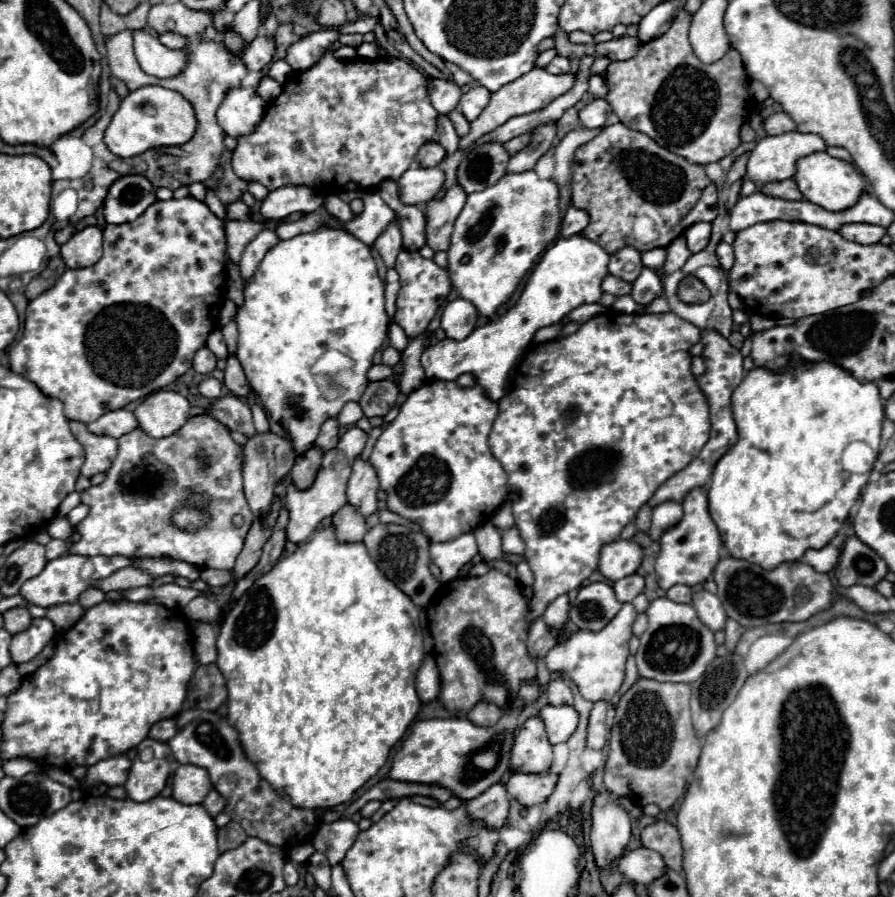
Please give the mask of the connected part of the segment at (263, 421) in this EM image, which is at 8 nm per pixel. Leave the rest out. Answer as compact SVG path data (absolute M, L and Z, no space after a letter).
M250 393L250 395L248 395L248 401L250 401L250 405L252 405L252 415L254 415L254 427L256 427L256 431L258 431L260 435L270 433L266 413L264 413L264 409L256 403L256 395L254 395L254 393Z

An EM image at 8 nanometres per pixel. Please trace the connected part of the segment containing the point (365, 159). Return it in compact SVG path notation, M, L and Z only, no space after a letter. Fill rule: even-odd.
M328 51L312 69L298 73L284 85L280 97L272 101L262 123L250 135L238 137L238 145L232 151L232 167L240 179L258 181L270 191L288 185L306 185L320 195L328 195L328 191L344 191L346 183L356 183L360 189L372 191L386 179L398 181L402 177L418 149L432 141L436 117L438 111L432 107L426 93L426 77L412 63L396 57L340 61ZM410 101L418 105L418 123L406 123L400 117L400 105Z

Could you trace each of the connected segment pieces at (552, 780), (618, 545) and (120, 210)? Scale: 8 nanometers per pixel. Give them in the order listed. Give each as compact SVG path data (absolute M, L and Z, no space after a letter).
M546 771L546 773L534 773L534 775L520 775L512 773L508 779L508 795L518 799L522 805L532 807L540 805L548 799L548 795L554 791L558 783L558 773L556 771Z
M612 541L602 547L598 571L608 581L618 581L622 577L632 575L642 561L642 549L634 541Z
M128 175L108 191L104 201L106 223L130 223L138 219L156 201L156 189L144 175Z

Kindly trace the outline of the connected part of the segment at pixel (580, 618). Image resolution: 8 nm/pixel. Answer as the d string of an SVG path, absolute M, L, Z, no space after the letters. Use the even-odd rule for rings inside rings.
M590 583L588 587L580 587L578 597L570 607L570 621L584 631L600 631L620 609L622 603L616 601L608 583Z

